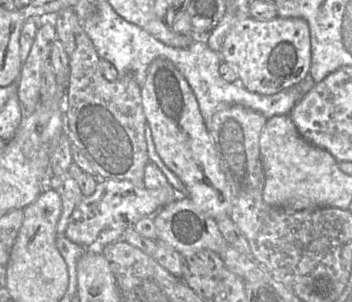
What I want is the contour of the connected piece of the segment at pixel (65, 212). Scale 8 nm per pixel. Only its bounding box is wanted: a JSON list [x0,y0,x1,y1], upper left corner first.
[46,173,83,235]

